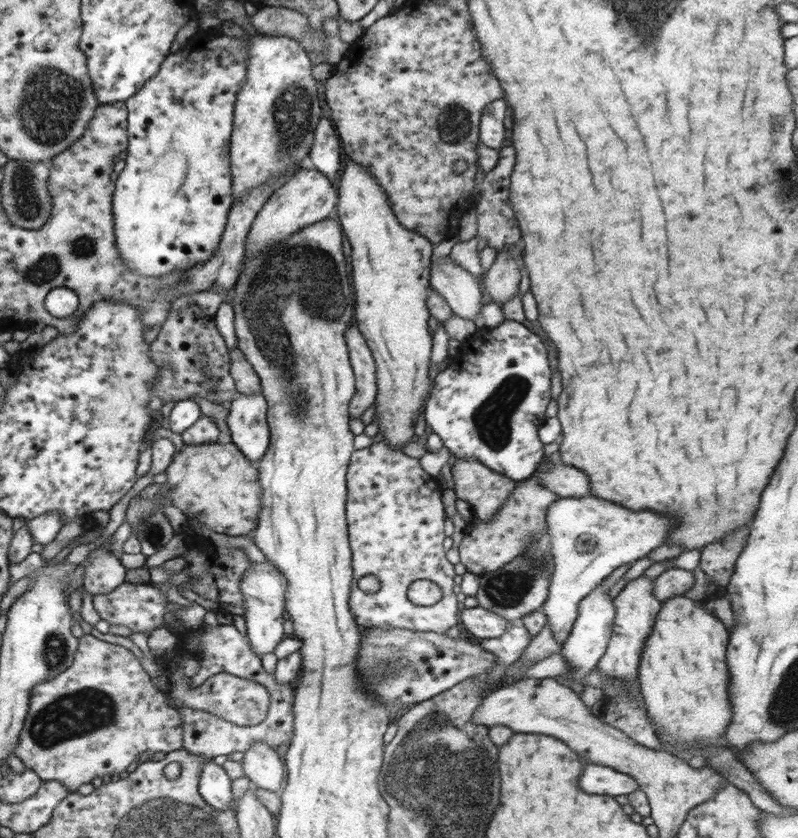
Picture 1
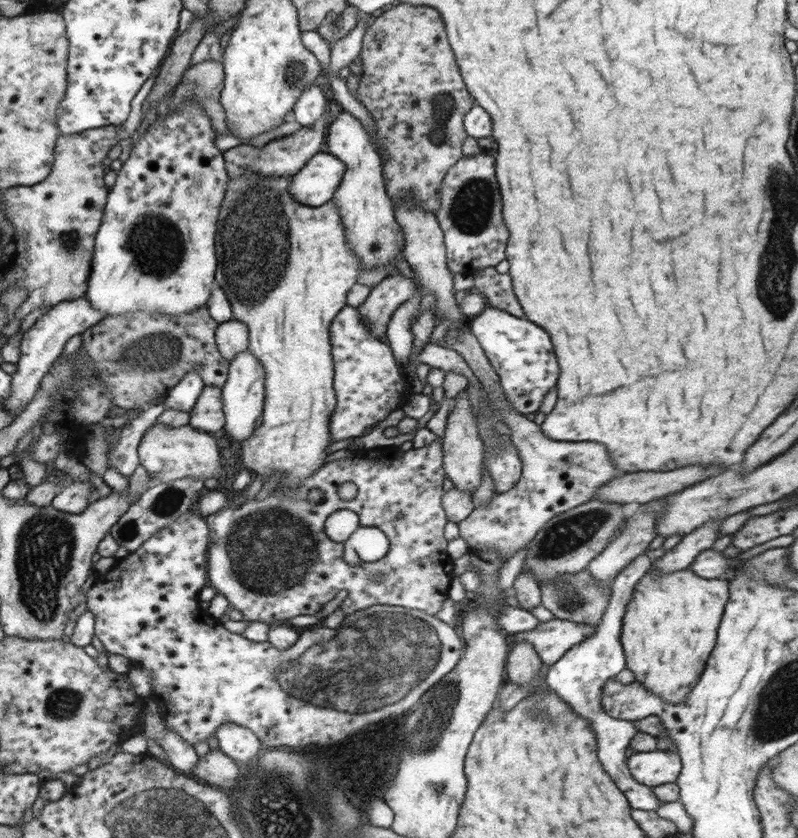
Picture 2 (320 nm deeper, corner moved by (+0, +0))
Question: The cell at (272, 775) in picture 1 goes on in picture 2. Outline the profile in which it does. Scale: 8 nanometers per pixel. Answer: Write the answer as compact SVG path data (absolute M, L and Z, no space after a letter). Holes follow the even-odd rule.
M222 724L215 732L219 749L238 766L251 766L262 751L261 740L247 728L236 724Z

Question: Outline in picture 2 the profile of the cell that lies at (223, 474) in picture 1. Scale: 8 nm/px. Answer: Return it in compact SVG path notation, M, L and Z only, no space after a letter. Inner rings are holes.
M189 424L179 427L152 425L142 437L138 457L140 465L155 483L166 484L186 479L200 480L204 483L211 478L222 481L227 474L221 464L223 458L217 440L211 433L194 429Z

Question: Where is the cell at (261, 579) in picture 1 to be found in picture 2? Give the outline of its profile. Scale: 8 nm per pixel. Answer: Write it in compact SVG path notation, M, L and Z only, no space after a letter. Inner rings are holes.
M436 441L432 442L432 444L423 446L422 448L414 447L413 449L408 450L408 452L403 451L402 454L400 454L400 452L392 452L392 454L388 454L388 458L386 458L386 460L384 460L384 454L376 454L376 458L374 458L374 460L372 460L372 456L374 456L374 452L372 450L363 450L357 452L353 456L350 456L350 458L334 460L334 462L326 463L326 466L324 466L322 470L316 472L316 474L308 478L308 480L304 480L304 484L299 486L298 489L293 492L293 499L285 497L280 491L274 491L270 496L266 496L263 500L258 500L256 497L252 500L247 500L244 499L243 495L245 490L234 491L234 494L227 499L225 507L215 514L210 514L210 516L205 519L207 527L210 529L209 547L207 548L208 585L213 587L216 592L222 594L222 596L225 596L232 608L239 610L244 615L246 622L260 621L269 624L270 626L282 622L287 623L294 616L310 616L310 614L315 614L320 611L327 602L330 602L330 600L332 600L341 590L348 591L348 597L344 599L342 605L338 608L344 611L345 616L374 605L404 607L408 610L419 611L420 614L424 614L425 616L435 616L435 614L440 610L444 600L448 598L448 588L454 575L454 564L446 551L448 540L444 534L445 524L449 520L446 517L446 512L442 507L441 500L442 495L445 493L442 488L444 479L446 478L443 470L444 454L442 444ZM378 456L380 456L380 458L378 458ZM346 482L354 483L358 487L357 496L352 498L352 500L340 499L340 496L338 495L340 485ZM311 489L320 489L324 492L325 499L322 503L315 504L314 502L307 500L308 491ZM344 509L354 512L359 517L360 527L379 528L388 537L388 552L380 560L377 560L376 562L362 561L362 564L357 566L351 566L344 561L342 557L344 550L343 543L332 540L325 533L326 518L328 518L330 514ZM378 575L382 575L384 580L382 580L382 582L372 582L374 581L374 577L378 577Z

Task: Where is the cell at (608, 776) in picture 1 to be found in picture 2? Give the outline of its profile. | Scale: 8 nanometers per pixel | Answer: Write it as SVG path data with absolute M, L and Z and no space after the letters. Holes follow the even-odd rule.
M660 749L652 752L636 752L627 760L627 767L634 780L650 788L675 783L682 765L678 753Z

